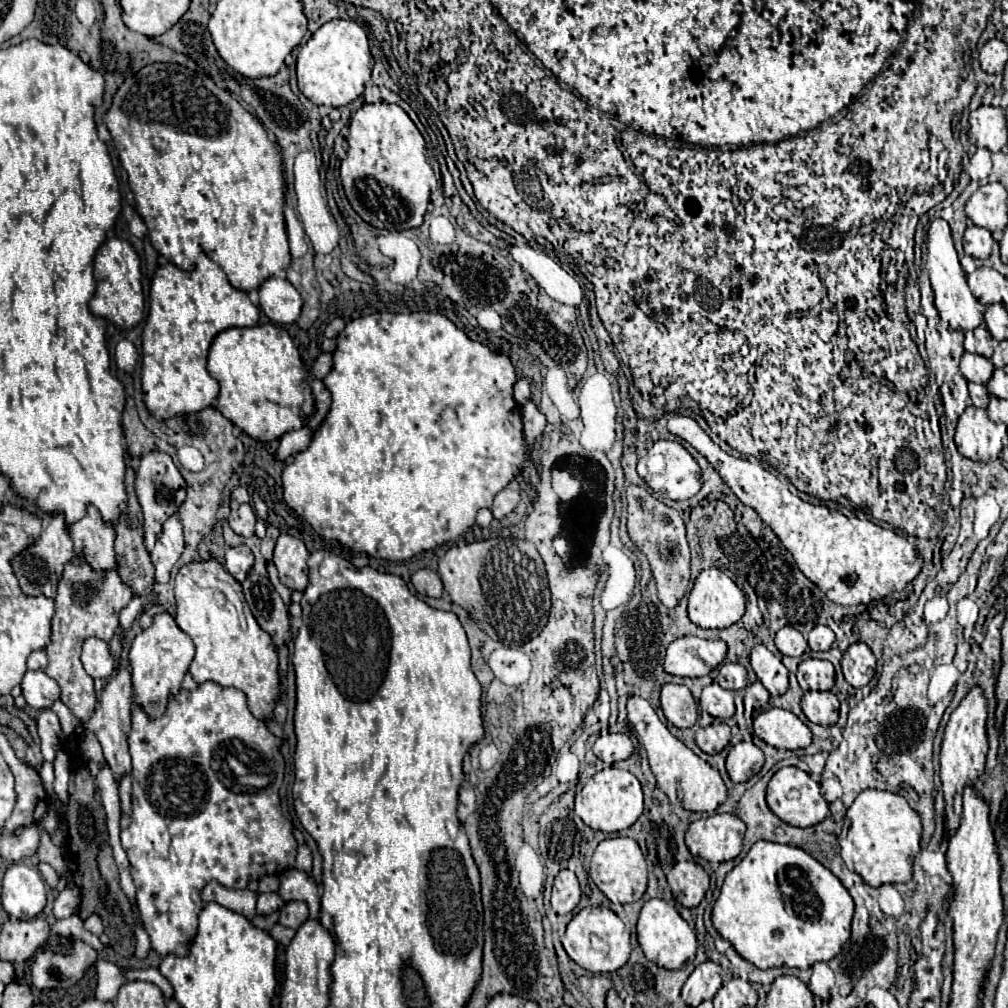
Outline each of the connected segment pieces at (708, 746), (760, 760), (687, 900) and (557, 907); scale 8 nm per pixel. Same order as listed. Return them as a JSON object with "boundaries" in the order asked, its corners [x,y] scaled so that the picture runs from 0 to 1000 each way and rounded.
{"boundaries":[[[[718,716],[704,718],[690,726],[690,738],[700,748],[712,748],[724,736],[724,720]]],[[[732,736],[730,740],[726,740],[726,744],[722,746],[722,752],[720,752],[722,770],[730,778],[740,776],[748,768],[752,768],[756,758],[758,758],[758,748],[746,736]]],[[[671,855],[669,861],[663,865],[663,877],[671,895],[681,901],[688,901],[696,895],[704,879],[704,869],[690,855]]],[[[556,863],[554,869],[550,871],[550,881],[548,881],[548,903],[556,909],[567,905],[575,893],[575,879],[571,873],[571,867],[565,863]]]]}

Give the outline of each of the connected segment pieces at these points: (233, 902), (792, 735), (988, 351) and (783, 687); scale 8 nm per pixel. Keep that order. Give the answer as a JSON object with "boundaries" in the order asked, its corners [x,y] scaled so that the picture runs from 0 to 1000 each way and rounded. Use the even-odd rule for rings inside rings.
{"boundaries":[[[[208,875],[202,883],[200,883],[200,893],[206,895],[214,895],[222,901],[228,901],[230,905],[236,905],[240,909],[244,909],[246,913],[250,913],[254,909],[254,887],[248,883],[226,883],[222,879],[218,879],[216,875]]],[[[764,702],[747,715],[747,726],[768,742],[792,744],[806,738],[804,722],[778,702]]],[[[970,323],[966,328],[956,330],[956,346],[959,349],[982,355],[986,349],[986,337],[976,323]]],[[[750,639],[744,647],[746,663],[752,671],[752,675],[758,679],[758,683],[766,690],[774,690],[783,683],[783,667],[774,653],[768,651],[758,639]]]]}

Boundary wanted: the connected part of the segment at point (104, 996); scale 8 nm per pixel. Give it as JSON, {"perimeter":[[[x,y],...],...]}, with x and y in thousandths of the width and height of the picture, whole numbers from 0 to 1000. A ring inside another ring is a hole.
{"perimeter":[[[95,952],[95,964],[97,964],[97,980],[95,980],[95,990],[109,994],[115,990],[117,980],[125,974],[125,970],[121,968],[119,960],[111,954],[105,952]]]}

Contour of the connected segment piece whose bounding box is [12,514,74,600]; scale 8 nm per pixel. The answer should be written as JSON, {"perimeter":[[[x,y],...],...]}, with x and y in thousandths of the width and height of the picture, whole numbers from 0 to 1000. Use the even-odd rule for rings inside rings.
{"perimeter":[[[56,510],[56,512],[52,512],[50,520],[42,526],[38,536],[34,540],[30,540],[26,546],[22,546],[18,552],[14,552],[12,563],[14,563],[14,571],[18,571],[18,579],[20,579],[22,587],[26,587],[26,591],[42,589],[42,591],[54,595],[58,575],[62,573],[62,565],[65,560],[69,560],[71,554],[73,554],[73,546],[71,546],[71,536],[69,536],[65,518],[60,510]]]}

